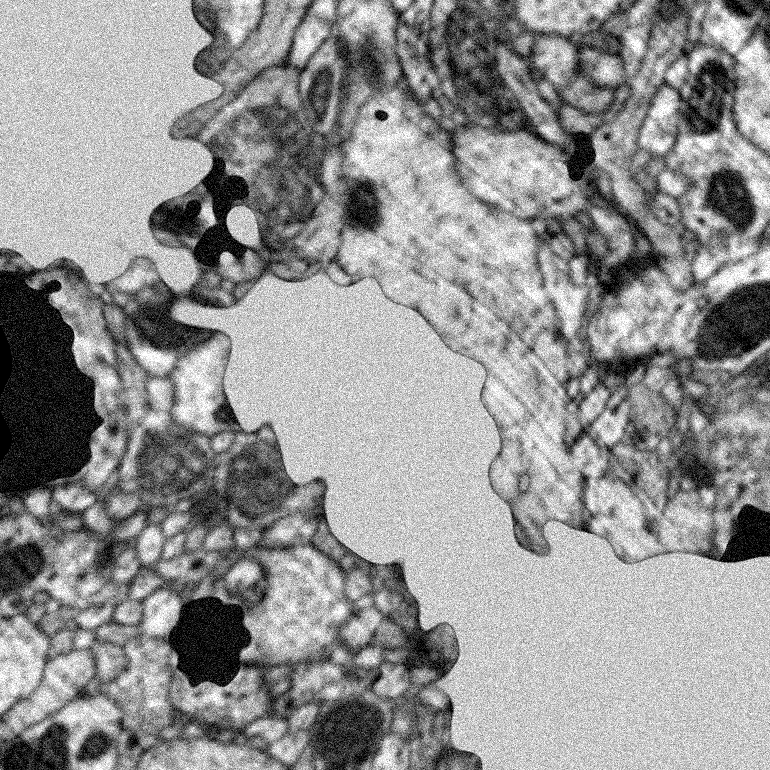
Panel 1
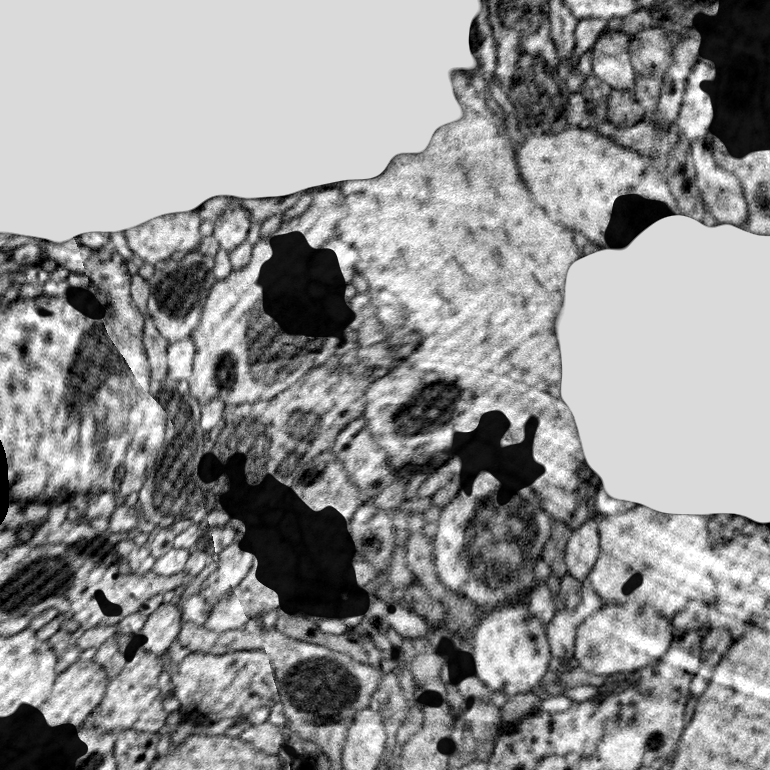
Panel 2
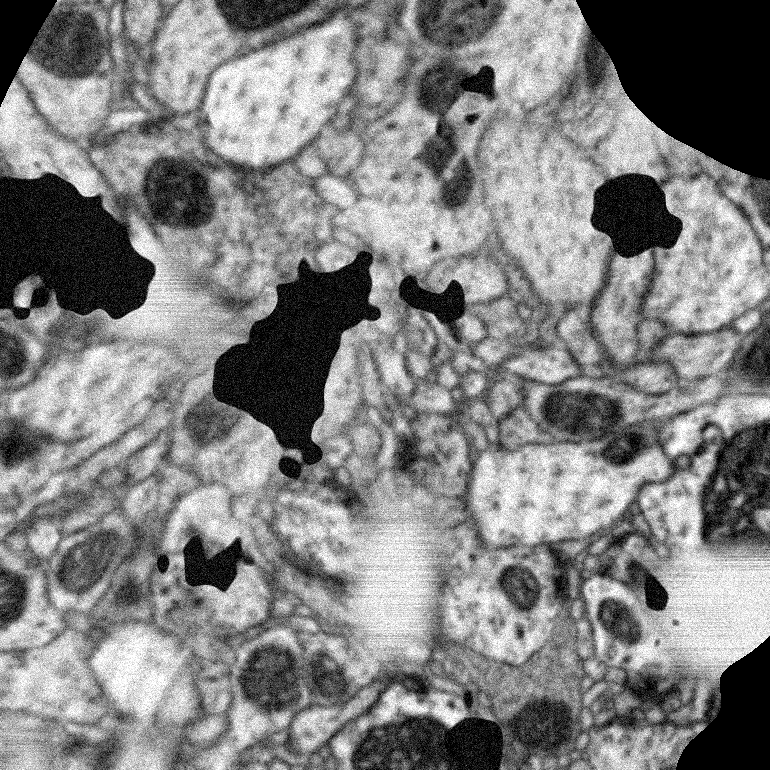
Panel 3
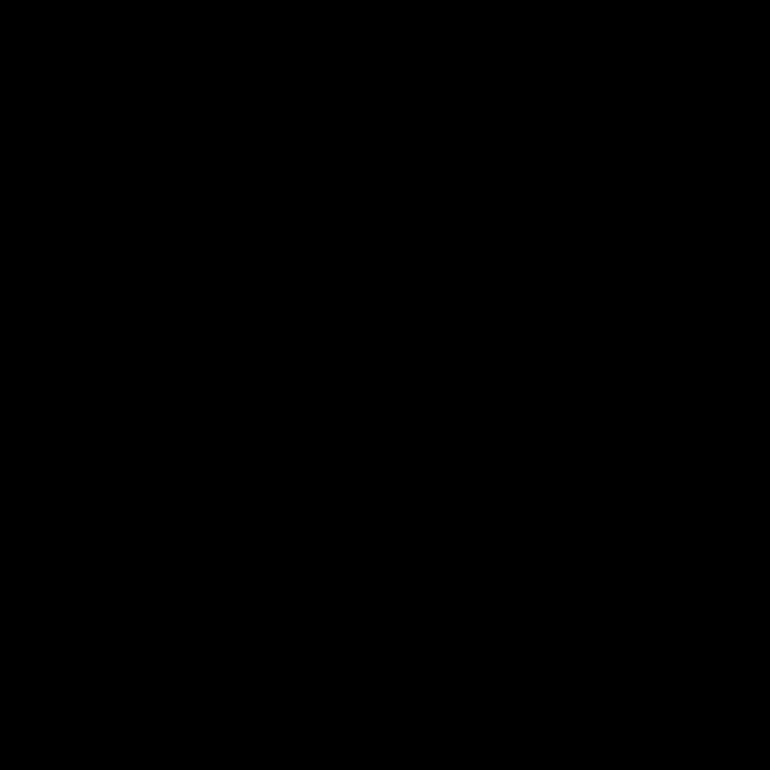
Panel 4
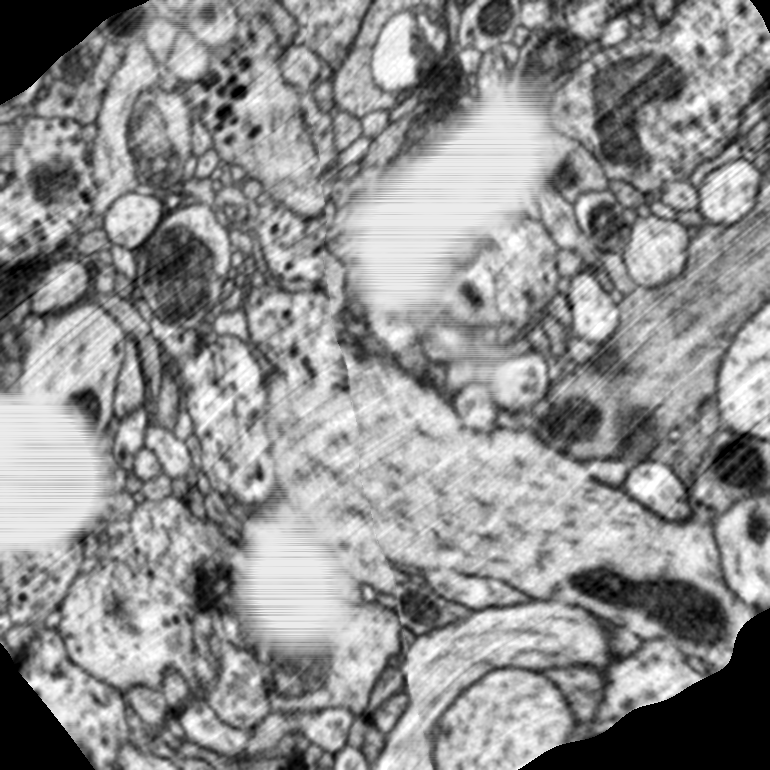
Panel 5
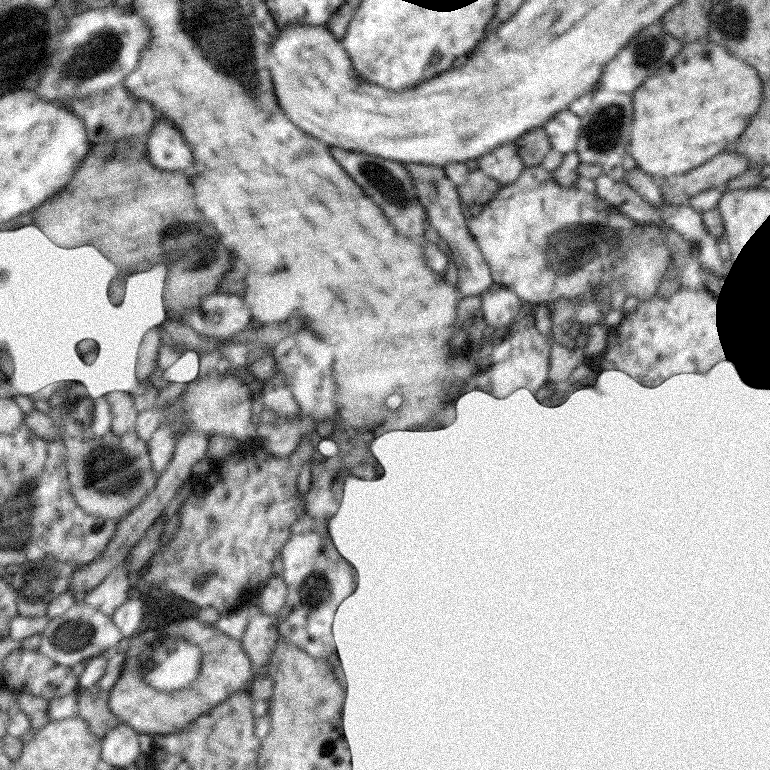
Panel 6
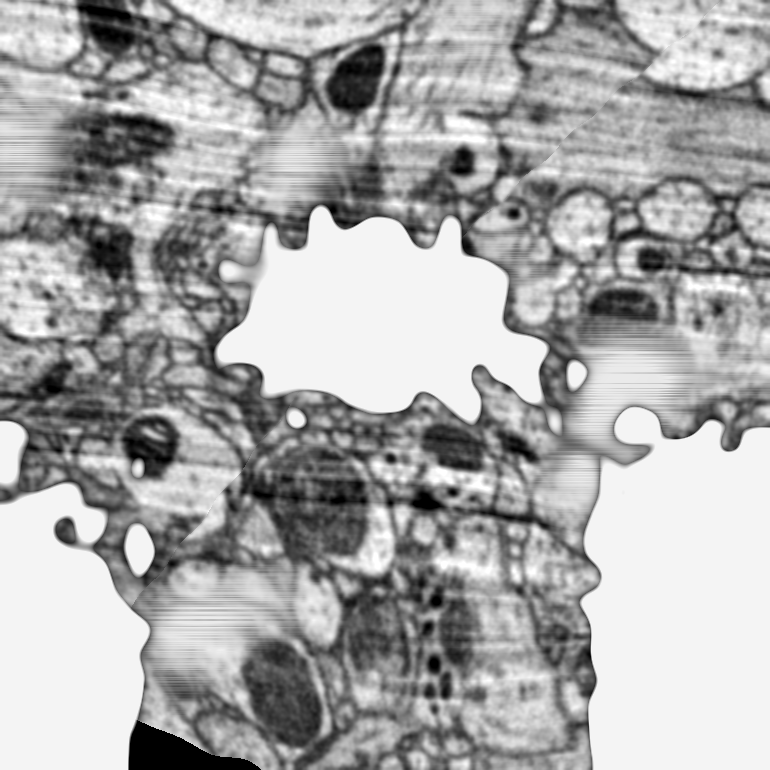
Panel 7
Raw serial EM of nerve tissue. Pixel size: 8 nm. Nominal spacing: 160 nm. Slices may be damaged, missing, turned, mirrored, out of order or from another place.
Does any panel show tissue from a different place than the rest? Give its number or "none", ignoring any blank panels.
3

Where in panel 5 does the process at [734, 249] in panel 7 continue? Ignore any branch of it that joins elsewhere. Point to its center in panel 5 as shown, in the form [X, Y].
[680, 195]

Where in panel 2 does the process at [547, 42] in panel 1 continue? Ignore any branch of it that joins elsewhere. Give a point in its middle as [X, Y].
[612, 64]

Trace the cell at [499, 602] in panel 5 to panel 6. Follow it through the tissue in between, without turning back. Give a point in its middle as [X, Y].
[386, 182]

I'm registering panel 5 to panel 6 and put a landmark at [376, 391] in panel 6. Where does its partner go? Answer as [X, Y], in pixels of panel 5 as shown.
[333, 438]

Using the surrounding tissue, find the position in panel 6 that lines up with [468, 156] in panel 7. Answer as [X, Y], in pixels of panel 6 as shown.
[290, 280]

